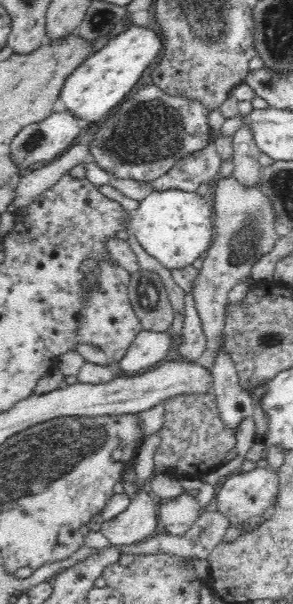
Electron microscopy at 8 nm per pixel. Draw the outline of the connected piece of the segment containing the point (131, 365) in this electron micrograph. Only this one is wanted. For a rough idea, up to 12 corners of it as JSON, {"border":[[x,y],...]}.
{"border":[[140,330],[119,360],[133,375],[169,354],[171,330]]}

